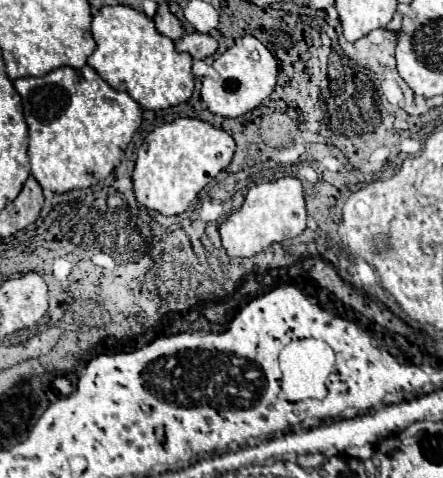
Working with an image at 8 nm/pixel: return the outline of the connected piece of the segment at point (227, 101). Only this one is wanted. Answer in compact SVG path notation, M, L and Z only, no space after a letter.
M244 36L234 42L232 48L228 48L220 58L214 60L212 68L216 70L214 76L204 76L202 80L202 102L212 114L224 116L224 118L238 118L256 106L262 104L264 98L270 96L270 92L276 86L278 76L278 62L270 54L270 50L258 42L254 36Z

